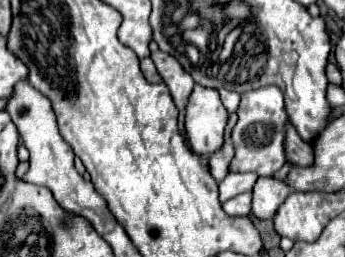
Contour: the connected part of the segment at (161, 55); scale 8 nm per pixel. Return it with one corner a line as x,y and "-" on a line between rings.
164,51
152,53
152,61
154,61
158,73
164,77
168,89
174,93
174,103
176,103
176,107
178,107
179,111
179,131
185,139
186,146
193,151
185,132
184,119
188,97
190,97
190,93
194,91
194,79
192,79
190,73
186,73
186,71
182,69
182,65
180,65
172,55
168,55
168,53
164,53

